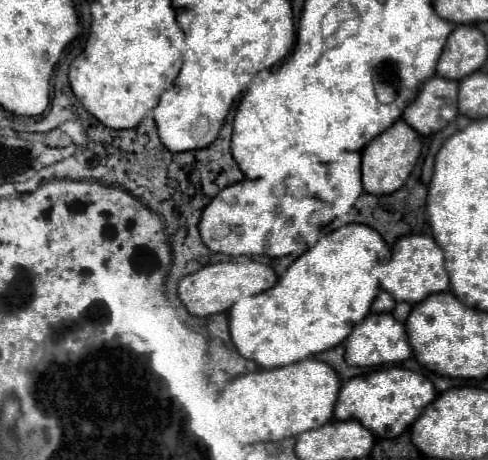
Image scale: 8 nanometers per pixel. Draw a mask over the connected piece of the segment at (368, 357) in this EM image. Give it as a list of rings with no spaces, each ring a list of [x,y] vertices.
[[[371,313],[353,329],[353,333],[345,339],[345,361],[357,367],[373,367],[385,363],[401,363],[411,357],[411,345],[407,341],[405,325],[397,321],[391,313]]]

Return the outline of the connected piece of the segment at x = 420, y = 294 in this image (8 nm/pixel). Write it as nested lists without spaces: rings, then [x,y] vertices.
[[[409,235],[409,237],[401,237],[401,241],[397,241],[395,249],[394,245],[393,247],[387,245],[387,247],[391,249],[391,257],[385,259],[387,265],[384,261],[377,265],[379,292],[387,291],[387,293],[391,293],[391,297],[395,301],[419,303],[433,293],[443,293],[443,291],[449,289],[449,277],[447,277],[447,271],[445,271],[443,251],[435,243],[433,237],[429,237],[429,235]]]

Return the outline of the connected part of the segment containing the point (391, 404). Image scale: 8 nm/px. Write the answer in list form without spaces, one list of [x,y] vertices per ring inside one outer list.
[[[387,367],[375,369],[367,375],[359,375],[343,383],[339,391],[339,399],[335,405],[335,419],[339,421],[359,421],[373,435],[383,439],[399,437],[435,399],[433,383],[409,369],[403,367]]]

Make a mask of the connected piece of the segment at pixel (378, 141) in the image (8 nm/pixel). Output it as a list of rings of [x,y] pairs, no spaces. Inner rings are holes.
[[[403,119],[393,123],[385,133],[375,137],[363,151],[363,189],[371,195],[385,195],[401,189],[413,171],[419,155],[421,155],[421,141],[419,133],[405,125]]]

